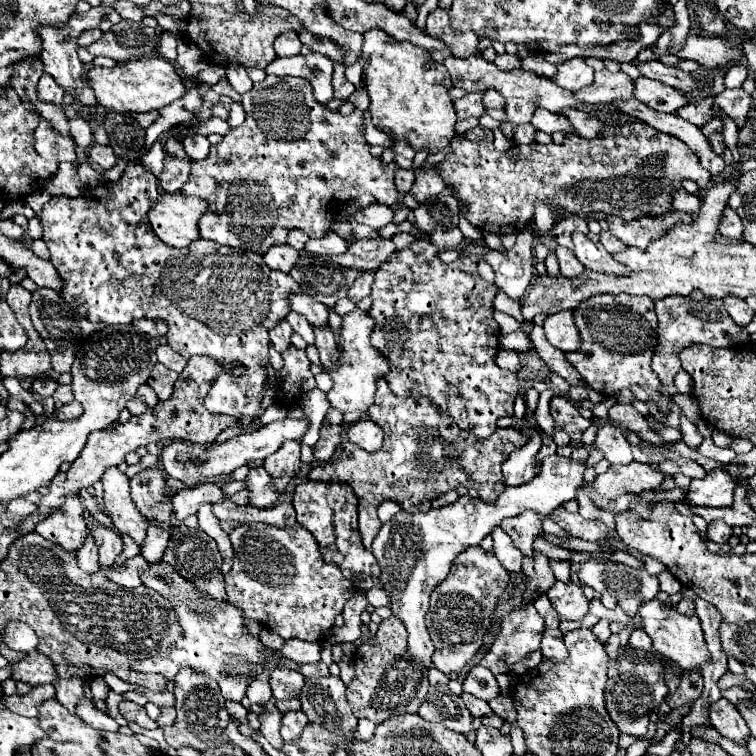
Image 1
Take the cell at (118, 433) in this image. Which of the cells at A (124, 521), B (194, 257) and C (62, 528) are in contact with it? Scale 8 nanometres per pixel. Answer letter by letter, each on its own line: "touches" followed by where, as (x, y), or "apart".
A: touches (106, 470)
B: touches (211, 383)
C: touches (55, 508)

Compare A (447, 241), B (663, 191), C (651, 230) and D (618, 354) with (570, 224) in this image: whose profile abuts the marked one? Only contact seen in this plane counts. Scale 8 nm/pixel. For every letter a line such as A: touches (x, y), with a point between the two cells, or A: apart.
A: apart
B: touches (574, 215)
C: apart
D: apart

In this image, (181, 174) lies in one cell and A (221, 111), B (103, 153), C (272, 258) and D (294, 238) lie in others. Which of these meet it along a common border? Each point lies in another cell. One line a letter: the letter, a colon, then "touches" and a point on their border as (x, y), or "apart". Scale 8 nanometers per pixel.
A: apart
B: apart
C: apart
D: apart

